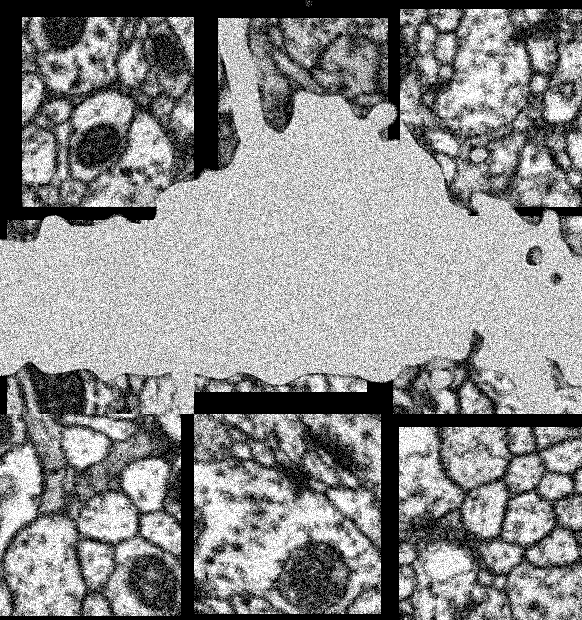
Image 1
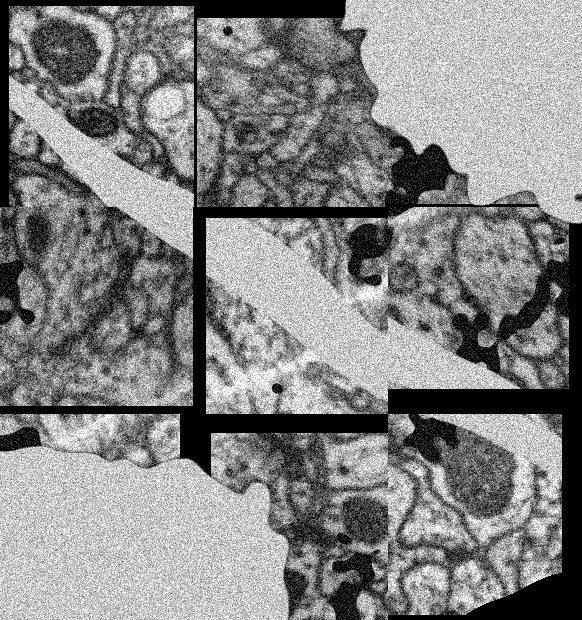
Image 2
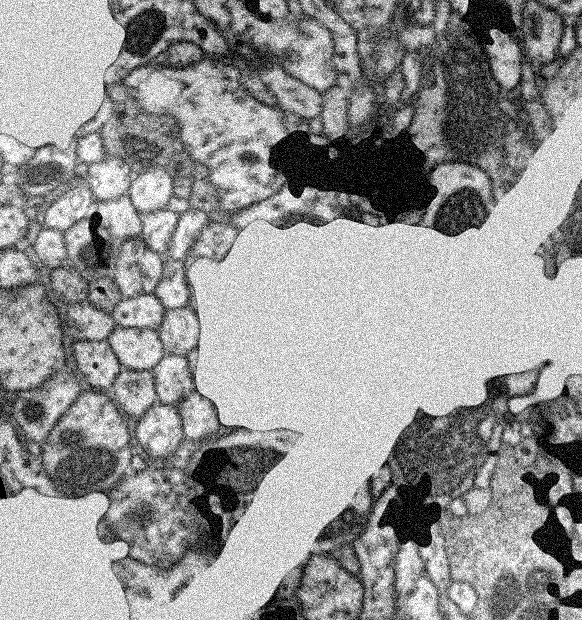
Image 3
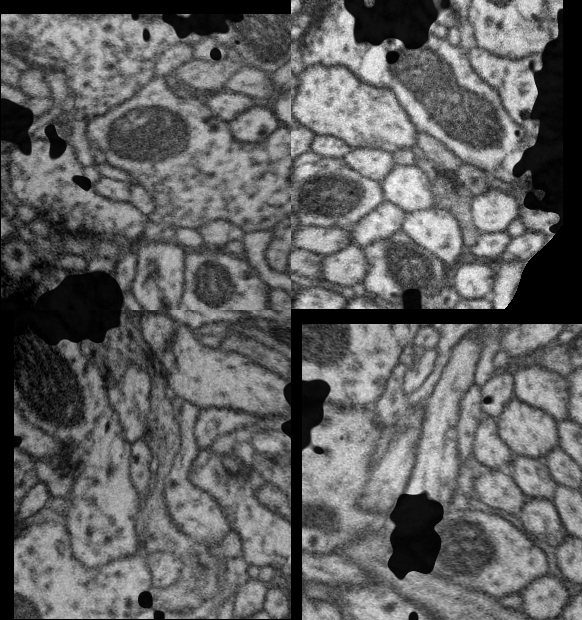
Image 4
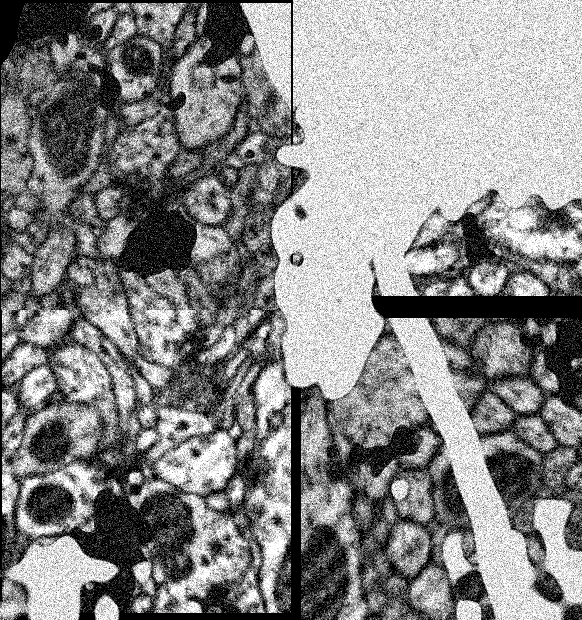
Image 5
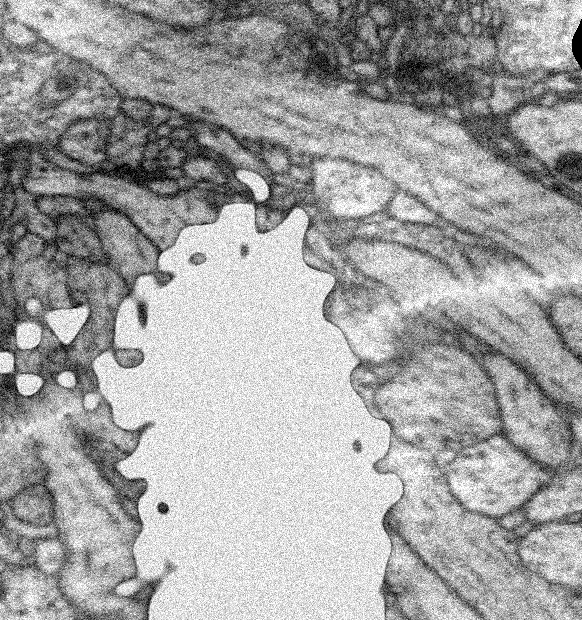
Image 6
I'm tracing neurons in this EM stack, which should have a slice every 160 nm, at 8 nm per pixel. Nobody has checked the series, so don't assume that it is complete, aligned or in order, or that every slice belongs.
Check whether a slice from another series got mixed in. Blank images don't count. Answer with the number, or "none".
6

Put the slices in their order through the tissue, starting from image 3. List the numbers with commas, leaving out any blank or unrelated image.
3, 5, 2, 4, 1

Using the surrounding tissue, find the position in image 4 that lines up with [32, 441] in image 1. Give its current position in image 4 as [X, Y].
[513, 157]

